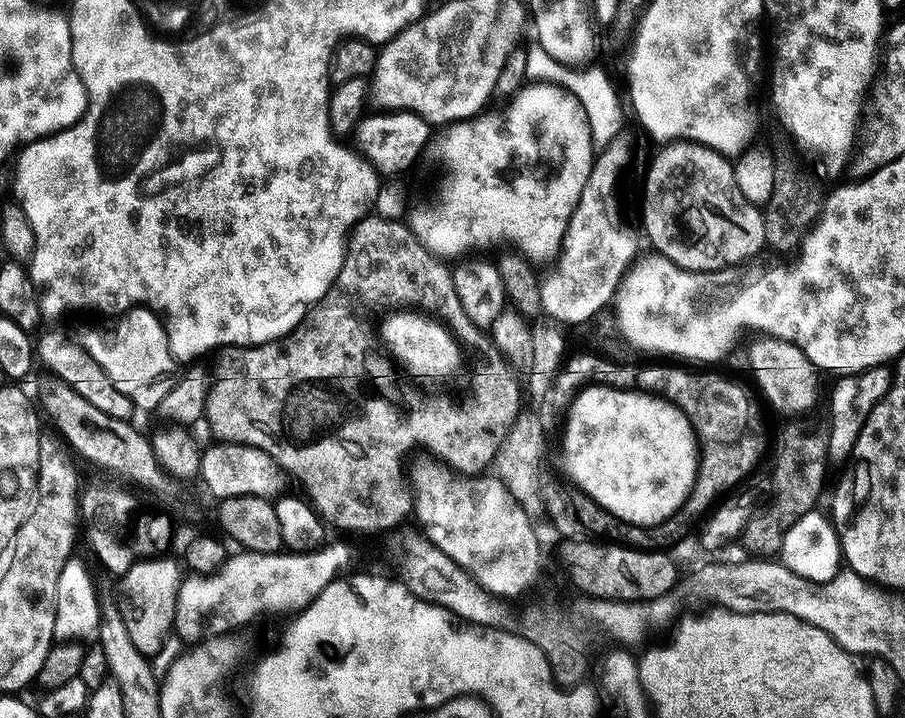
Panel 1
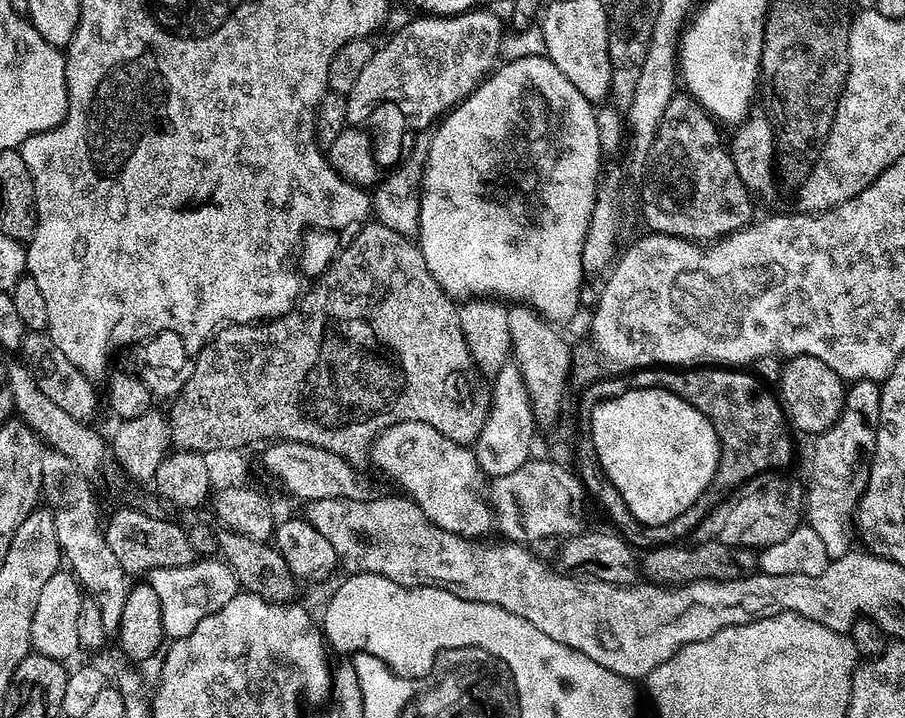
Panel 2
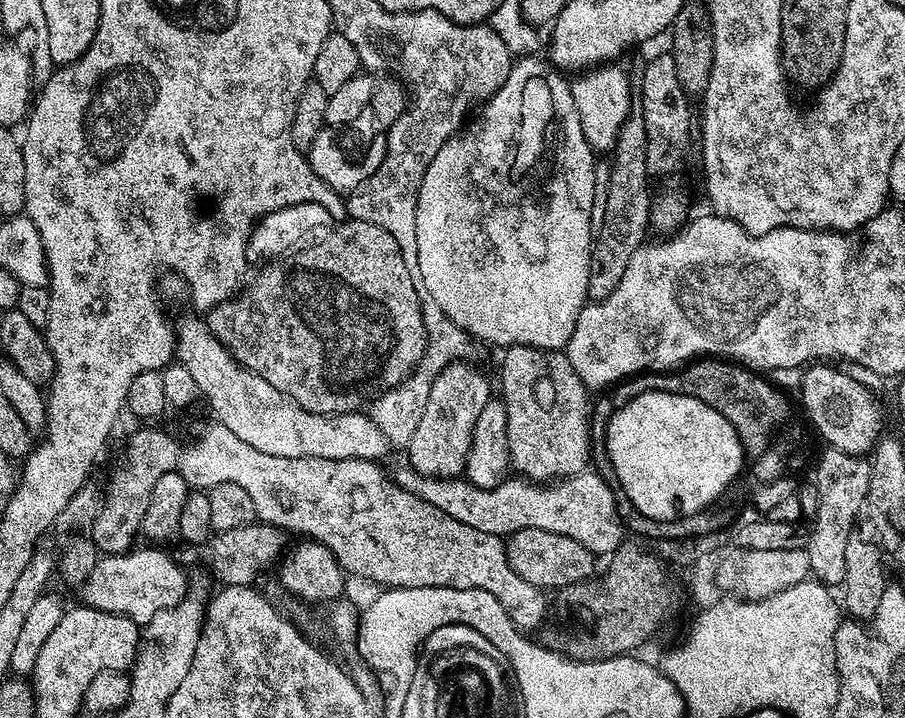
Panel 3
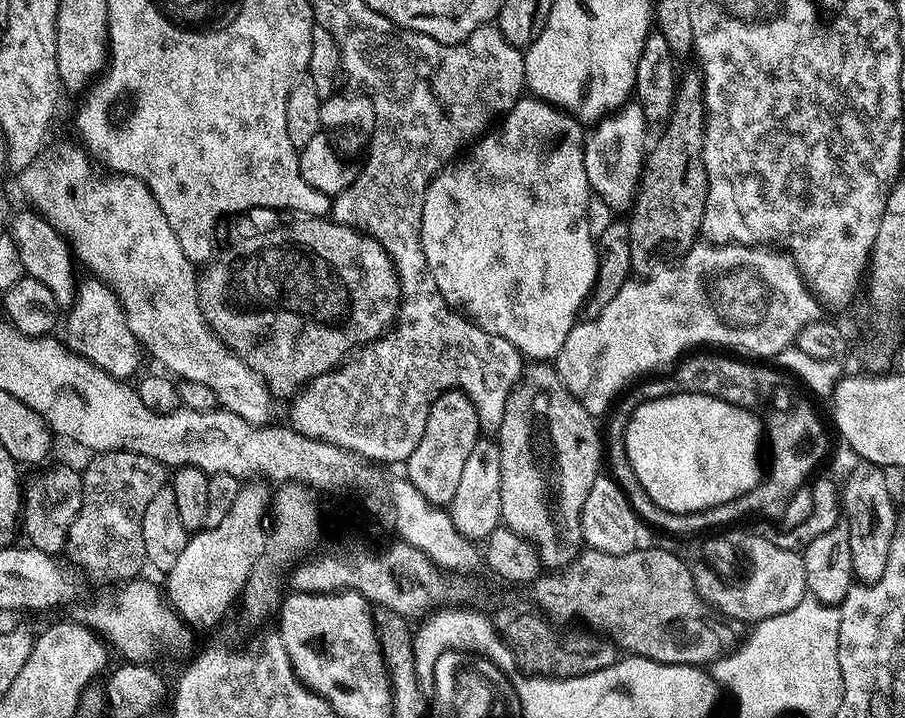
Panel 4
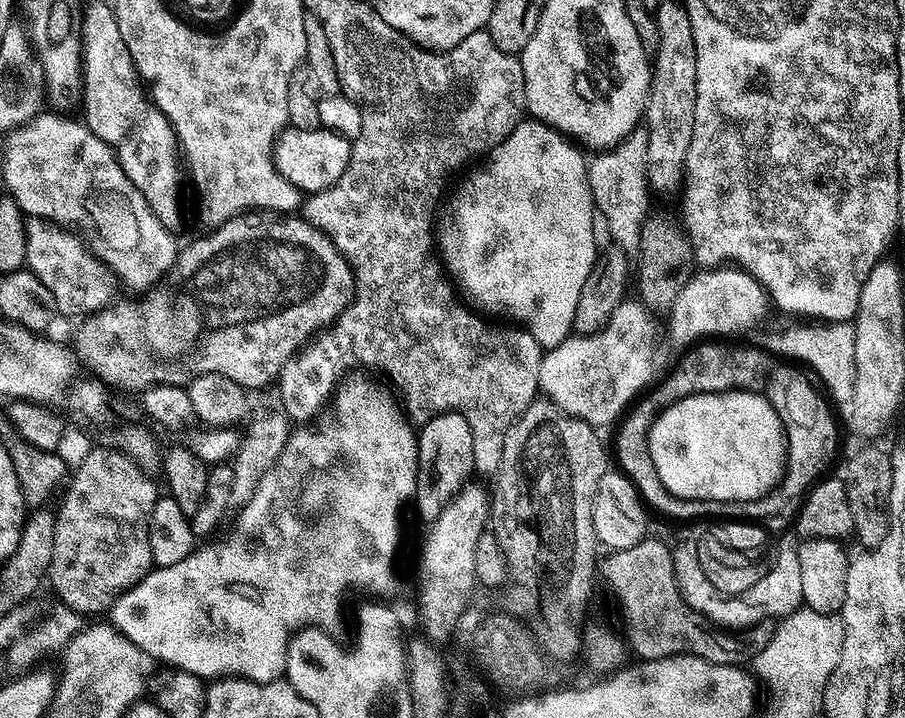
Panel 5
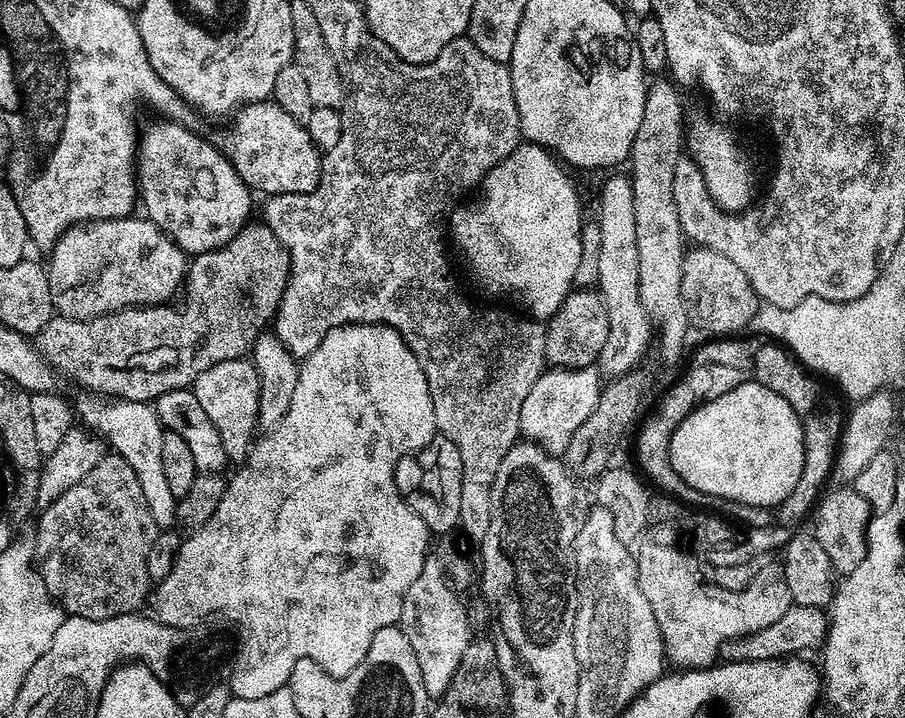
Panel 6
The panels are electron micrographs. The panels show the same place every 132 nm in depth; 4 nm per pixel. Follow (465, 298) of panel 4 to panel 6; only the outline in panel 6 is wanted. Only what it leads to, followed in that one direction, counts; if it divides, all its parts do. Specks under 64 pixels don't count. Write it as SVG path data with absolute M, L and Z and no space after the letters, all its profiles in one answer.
M521 142L509 156L489 170L479 189L480 197L461 203L450 216L451 243L460 247L469 270L490 291L517 296L529 308L527 311L541 322L551 318L573 291L582 254L580 196L564 171L565 165L549 149Z

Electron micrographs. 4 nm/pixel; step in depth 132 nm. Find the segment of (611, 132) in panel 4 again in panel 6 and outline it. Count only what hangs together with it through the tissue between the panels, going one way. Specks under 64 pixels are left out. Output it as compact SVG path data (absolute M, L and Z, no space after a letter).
M627 175L608 176L600 188L600 250L598 252L598 291L606 302L610 334L602 346L598 364L609 377L621 376L641 363L648 343L654 340L654 325L644 309L638 288L638 230L634 226L634 194Z

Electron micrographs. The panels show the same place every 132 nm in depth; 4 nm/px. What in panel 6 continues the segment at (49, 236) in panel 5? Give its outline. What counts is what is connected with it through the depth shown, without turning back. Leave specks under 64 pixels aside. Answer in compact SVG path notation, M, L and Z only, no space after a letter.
M121 218L119 220L90 220L84 223L74 224L71 228L65 231L64 235L52 245L50 255L52 257L46 260L46 271L48 280L52 283L54 300L57 305L60 304L65 313L74 316L100 316L104 312L117 312L119 308L131 308L133 306L143 306L146 304L163 304L173 299L172 295L181 291L182 285L185 283L188 266L190 263L189 257L186 255L183 248L176 243L171 235L168 236L163 232L161 225L151 218L143 218L144 220L136 220L137 218Z

